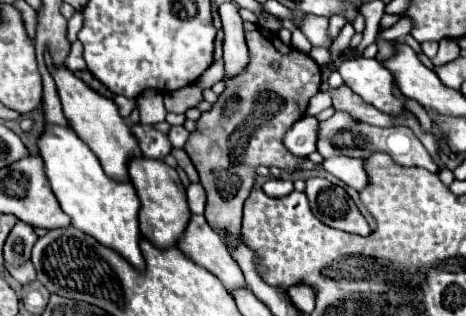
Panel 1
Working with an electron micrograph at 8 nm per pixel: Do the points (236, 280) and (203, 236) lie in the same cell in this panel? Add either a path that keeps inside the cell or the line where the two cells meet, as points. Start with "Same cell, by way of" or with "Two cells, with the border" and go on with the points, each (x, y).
Same cell, by way of (219, 258)

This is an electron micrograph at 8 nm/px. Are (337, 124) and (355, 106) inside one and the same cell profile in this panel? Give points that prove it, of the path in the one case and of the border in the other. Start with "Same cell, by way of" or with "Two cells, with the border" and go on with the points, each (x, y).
Two cells, with the border (335, 112), (350, 114), (353, 117), (353, 120), (371, 126), (393, 127), (396, 125)

